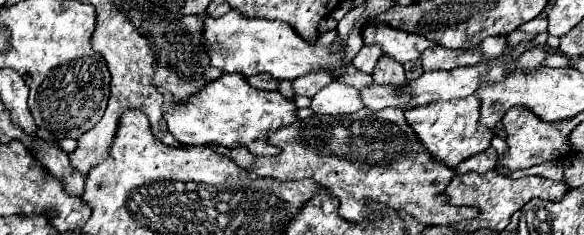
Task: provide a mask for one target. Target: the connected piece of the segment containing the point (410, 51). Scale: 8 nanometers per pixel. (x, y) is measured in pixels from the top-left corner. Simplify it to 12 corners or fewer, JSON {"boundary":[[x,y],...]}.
{"boundary":[[370,21],[366,45],[400,63],[416,61],[436,47],[424,35],[388,29]]}

